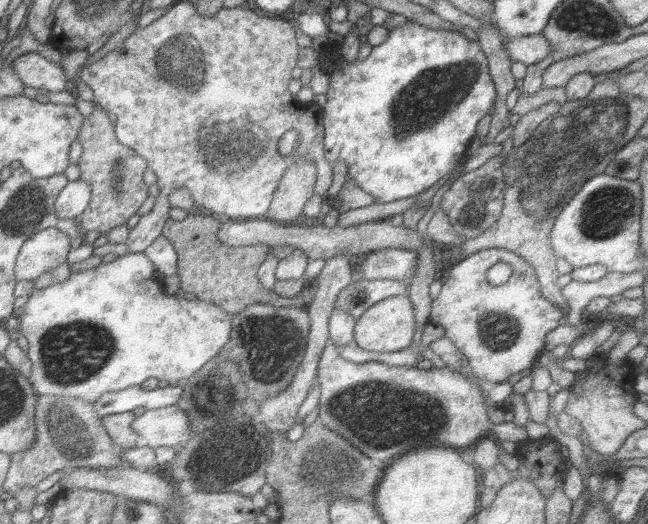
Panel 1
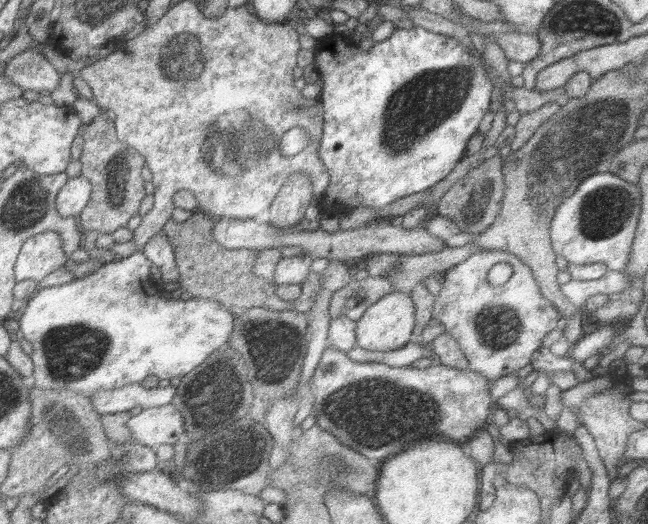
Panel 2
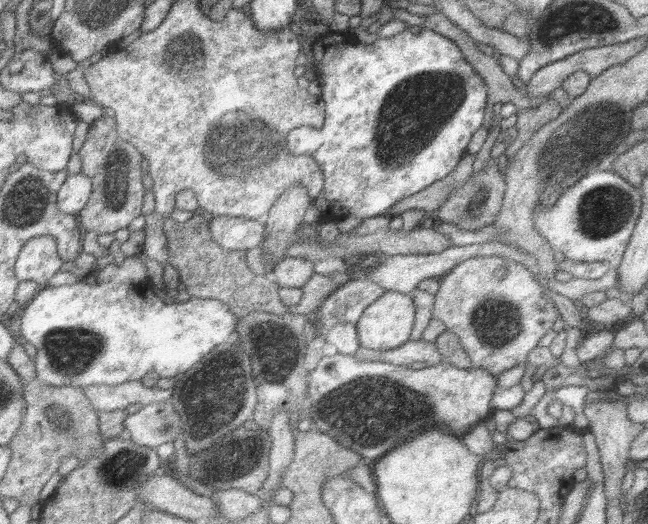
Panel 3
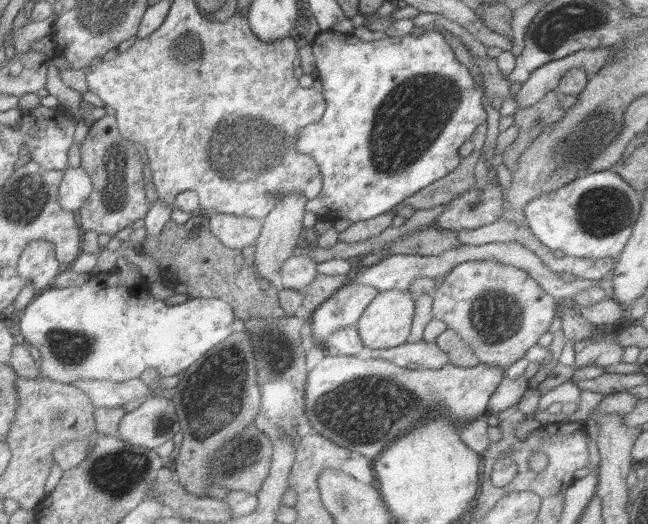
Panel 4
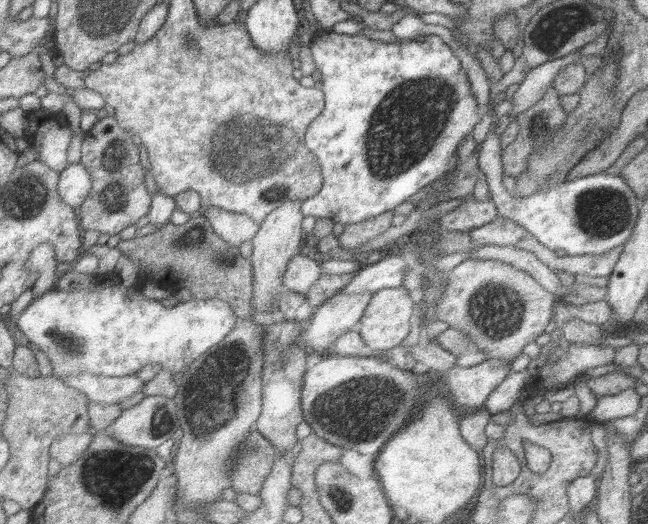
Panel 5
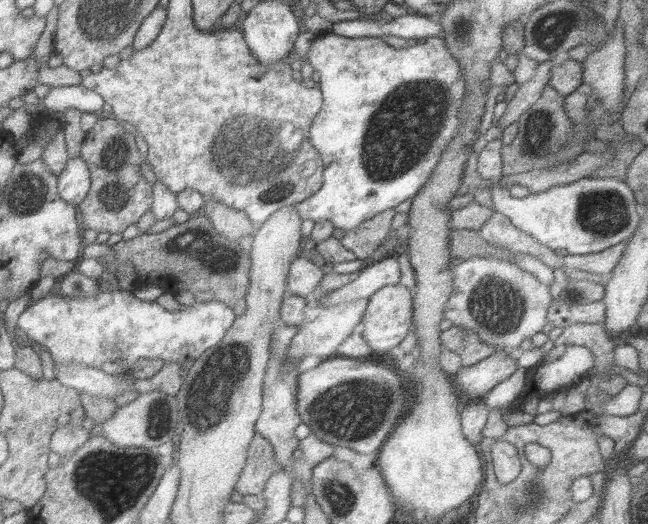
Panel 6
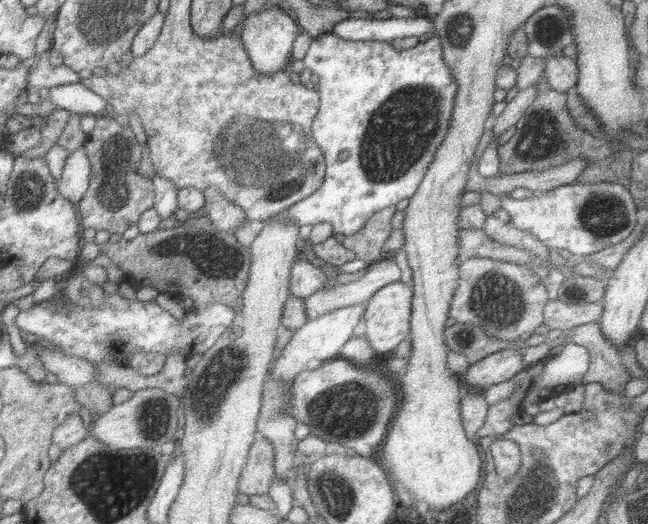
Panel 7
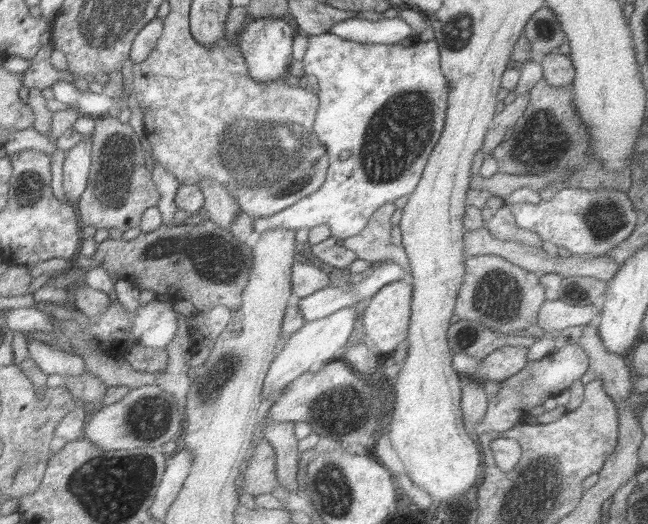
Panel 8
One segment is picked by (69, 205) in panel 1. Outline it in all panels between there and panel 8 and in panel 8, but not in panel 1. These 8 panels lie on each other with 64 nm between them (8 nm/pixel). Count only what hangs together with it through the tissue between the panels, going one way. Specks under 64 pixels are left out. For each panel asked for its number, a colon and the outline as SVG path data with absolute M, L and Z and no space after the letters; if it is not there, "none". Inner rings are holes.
2: M83 174L79 178L71 178L69 184L59 194L59 212L65 218L81 218L89 202L93 200L93 184Z
3: M73 174L69 176L69 180L65 182L65 186L59 192L59 206L61 212L71 214L71 216L79 216L83 212L83 208L87 208L91 196L93 196L93 178L89 178L87 174Z
4: M81 166L81 168L67 168L65 180L61 184L61 204L65 210L79 214L79 210L85 206L85 202L91 198L95 190L95 182L91 174Z
5: M83 162L81 164L71 164L61 174L61 184L59 184L61 198L65 200L65 204L73 206L75 210L79 210L87 202L93 188L95 188L93 176Z
6: M83 156L75 160L71 158L67 170L61 174L61 180L59 180L61 196L71 204L81 206L91 194L91 190L93 190L93 172L87 160Z
7: M83 146L81 150L73 152L73 156L67 160L63 180L59 182L61 196L79 204L91 190L91 182L93 182L93 162Z
8: M93 134L75 146L65 162L65 194L69 200L81 200L89 188L93 172Z

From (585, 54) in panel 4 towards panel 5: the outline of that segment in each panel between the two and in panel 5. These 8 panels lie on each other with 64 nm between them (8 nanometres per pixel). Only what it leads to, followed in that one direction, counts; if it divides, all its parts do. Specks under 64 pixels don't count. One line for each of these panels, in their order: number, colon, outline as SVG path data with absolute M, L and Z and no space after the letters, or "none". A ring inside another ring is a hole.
5: M573 52L573 54L563 56L563 58L543 62L541 66L529 70L525 80L519 84L519 88L513 94L513 100L511 100L513 102L513 112L509 116L515 118L521 112L529 110L533 104L537 104L545 96L545 92L553 86L553 80L555 80L555 76L559 76L559 70L567 68L571 64L581 64L585 68L585 72L591 76L603 64L603 56L601 54L597 54L597 56L581 56L579 52Z

